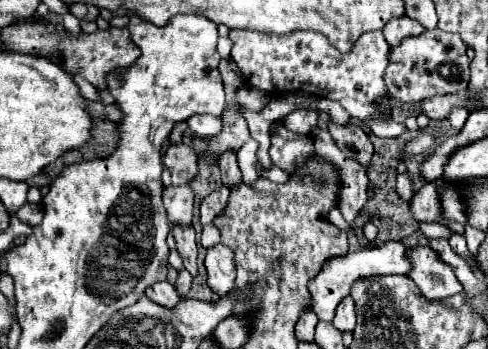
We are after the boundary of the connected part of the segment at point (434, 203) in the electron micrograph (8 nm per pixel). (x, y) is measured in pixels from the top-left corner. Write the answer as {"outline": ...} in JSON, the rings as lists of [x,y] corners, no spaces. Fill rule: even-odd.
{"outline":[[[434,182],[424,184],[416,196],[410,200],[410,216],[418,222],[436,222],[446,228],[450,228],[454,234],[464,234],[464,224],[446,220],[442,216],[442,204],[440,204],[440,192]]]}

